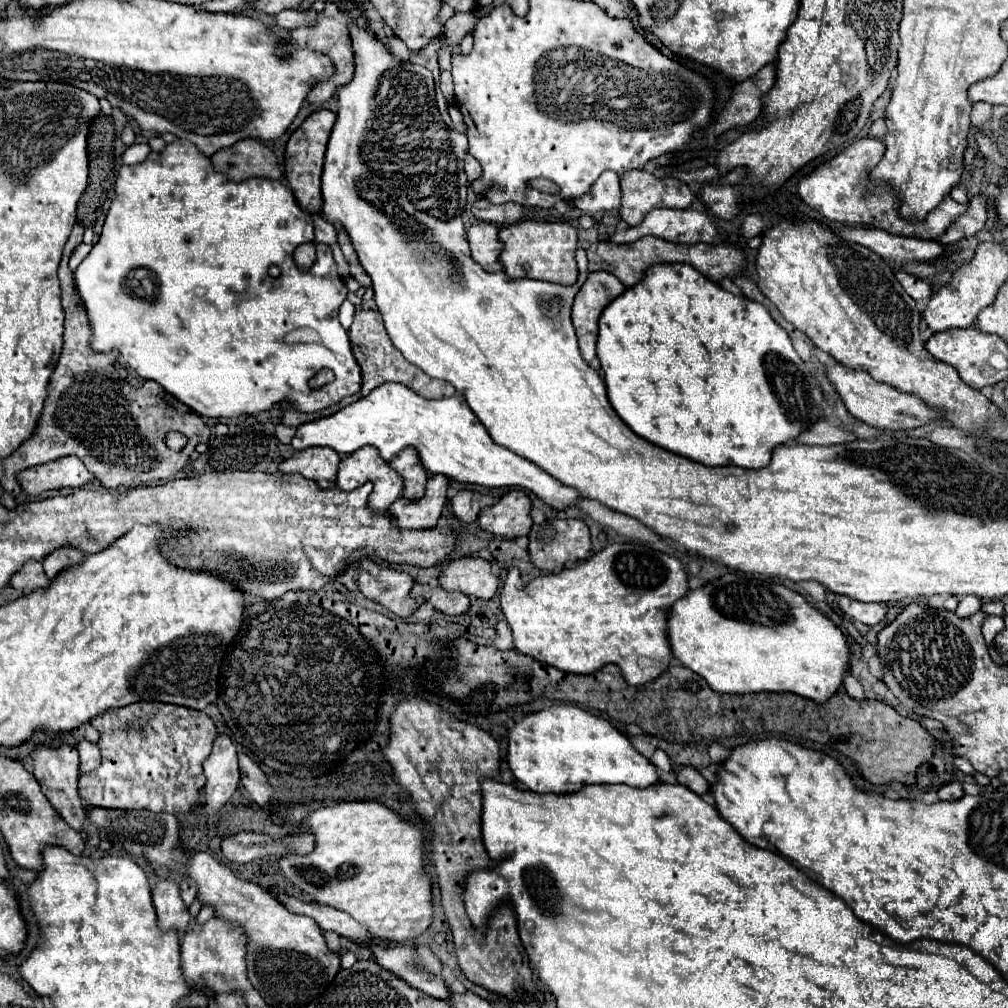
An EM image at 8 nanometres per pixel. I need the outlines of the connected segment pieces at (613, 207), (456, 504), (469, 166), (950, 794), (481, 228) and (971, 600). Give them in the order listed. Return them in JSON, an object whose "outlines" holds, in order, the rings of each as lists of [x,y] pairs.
{"outlines":[[[[604,172],[592,186],[592,190],[578,198],[574,204],[584,210],[584,214],[596,212],[618,212],[620,210],[620,178],[616,172]]],[[[460,490],[452,500],[452,510],[462,522],[472,522],[478,518],[478,512],[484,506],[490,506],[494,502],[494,496],[488,492],[476,492],[476,490]]],[[[468,154],[466,160],[464,160],[464,170],[466,170],[466,174],[468,174],[468,180],[476,180],[476,178],[480,176],[480,172],[482,172],[478,160],[474,160],[474,156],[470,156],[470,154]]],[[[950,782],[946,786],[942,786],[938,790],[938,796],[940,800],[958,800],[964,796],[964,788],[962,788],[962,782]]],[[[476,222],[466,230],[472,258],[488,272],[502,270],[498,256],[502,252],[502,242],[498,240],[498,226],[488,222]]],[[[964,596],[956,608],[956,614],[962,618],[968,618],[972,614],[976,614],[982,608],[982,600],[978,600],[976,596]]]]}

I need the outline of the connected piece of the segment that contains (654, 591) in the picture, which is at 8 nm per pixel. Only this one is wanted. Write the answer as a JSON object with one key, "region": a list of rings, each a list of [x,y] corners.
{"region":[[[616,542],[576,568],[564,568],[558,574],[546,574],[530,582],[522,580],[516,568],[510,568],[500,592],[500,604],[518,652],[568,674],[592,674],[612,662],[622,668],[628,684],[638,686],[654,680],[668,668],[672,652],[666,640],[666,616],[670,606],[686,592],[686,572],[678,558],[648,546]]]}

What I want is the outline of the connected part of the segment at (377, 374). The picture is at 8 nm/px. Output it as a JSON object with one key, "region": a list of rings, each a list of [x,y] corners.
{"region":[[[358,310],[354,314],[354,322],[350,326],[350,344],[352,344],[354,358],[358,360],[360,370],[362,370],[362,388],[356,394],[358,398],[364,398],[370,390],[374,390],[376,386],[380,386],[384,382],[402,382],[402,384],[406,384],[408,388],[412,388],[414,392],[418,392],[424,398],[444,398],[444,396],[452,396],[456,392],[456,388],[450,382],[426,376],[418,366],[410,364],[400,354],[400,350],[394,348],[394,344],[390,342],[388,334],[386,334],[386,328],[384,328],[380,312]]]}

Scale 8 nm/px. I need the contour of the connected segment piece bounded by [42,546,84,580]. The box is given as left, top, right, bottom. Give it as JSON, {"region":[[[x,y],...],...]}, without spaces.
{"region":[[[66,546],[66,548],[56,548],[54,552],[46,554],[42,560],[42,566],[44,566],[46,576],[52,580],[52,578],[56,578],[56,574],[60,570],[68,568],[70,564],[78,564],[82,558],[84,558],[84,554],[78,552],[78,548]]]}

